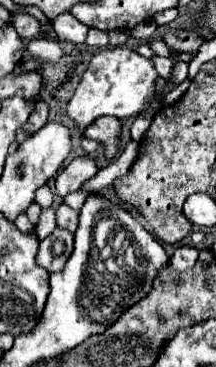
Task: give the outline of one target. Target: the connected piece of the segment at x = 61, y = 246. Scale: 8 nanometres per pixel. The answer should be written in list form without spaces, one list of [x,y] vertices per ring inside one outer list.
[[[56,229],[52,235],[40,241],[36,263],[44,267],[48,273],[56,273],[66,265],[68,257],[72,255],[72,245],[74,245],[74,235],[70,231]]]

